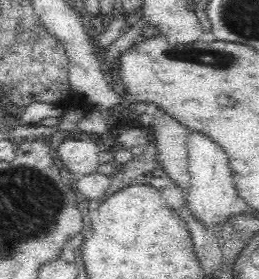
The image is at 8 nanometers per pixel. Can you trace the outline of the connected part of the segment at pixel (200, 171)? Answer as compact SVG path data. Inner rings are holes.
M195 131L190 132L187 137L190 187L185 198L193 217L203 225L214 229L232 218L231 205L238 198L235 193L236 186L225 152L207 136Z

